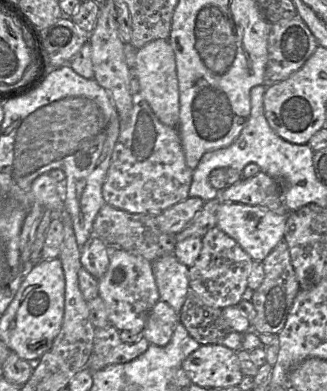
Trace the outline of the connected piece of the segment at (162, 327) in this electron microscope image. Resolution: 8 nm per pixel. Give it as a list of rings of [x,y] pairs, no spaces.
[[[159,300],[148,316],[142,336],[149,344],[164,347],[170,342],[179,322],[180,314],[167,303]]]

